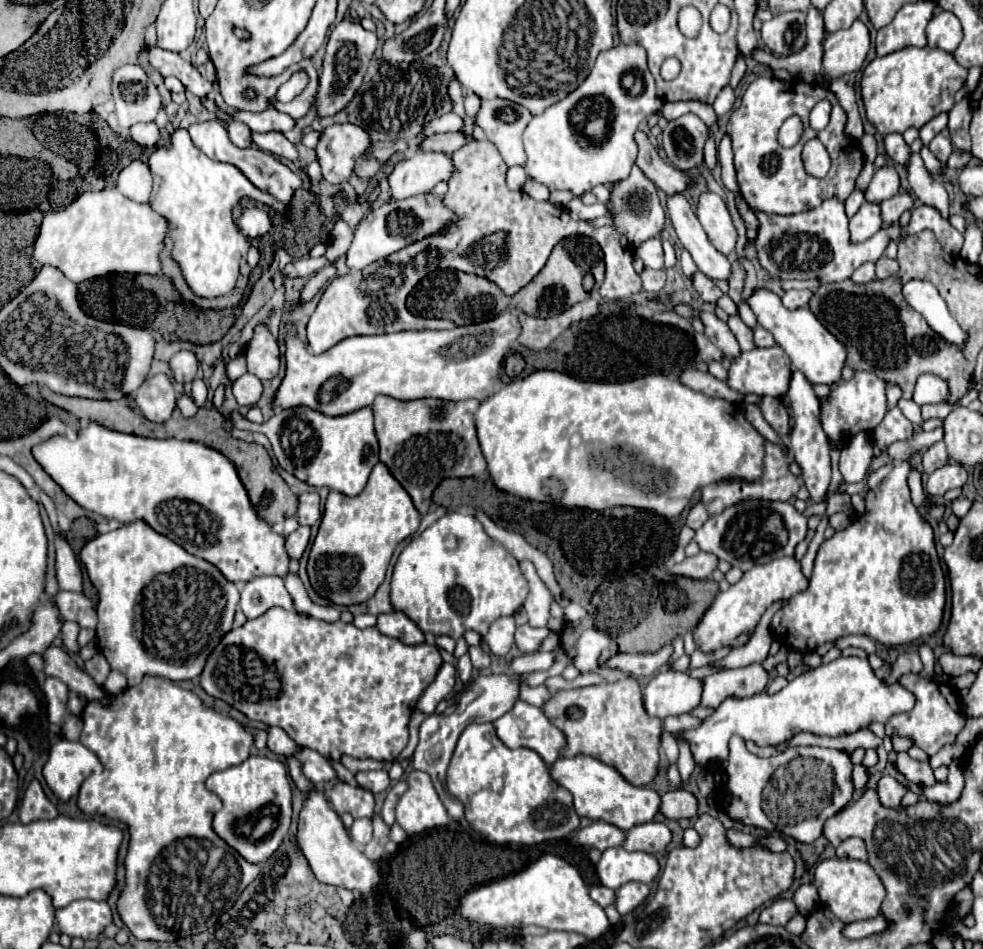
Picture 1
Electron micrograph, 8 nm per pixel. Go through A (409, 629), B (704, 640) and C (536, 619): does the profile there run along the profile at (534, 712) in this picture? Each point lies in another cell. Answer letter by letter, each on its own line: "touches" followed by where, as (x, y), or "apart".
A: apart
B: apart
C: apart

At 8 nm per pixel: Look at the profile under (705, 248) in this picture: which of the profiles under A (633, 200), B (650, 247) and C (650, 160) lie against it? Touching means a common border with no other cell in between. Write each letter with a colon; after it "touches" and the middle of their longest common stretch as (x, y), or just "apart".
A: touches (664, 207)
B: apart
C: touches (672, 193)

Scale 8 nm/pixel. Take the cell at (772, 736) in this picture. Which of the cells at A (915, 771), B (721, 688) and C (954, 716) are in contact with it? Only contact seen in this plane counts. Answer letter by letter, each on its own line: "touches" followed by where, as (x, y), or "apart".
A: apart
B: touches (739, 697)
C: touches (907, 710)

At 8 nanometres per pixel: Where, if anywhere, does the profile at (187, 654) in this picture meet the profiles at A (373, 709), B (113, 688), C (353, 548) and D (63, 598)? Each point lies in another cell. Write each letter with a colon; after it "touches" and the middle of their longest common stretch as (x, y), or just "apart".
A: touches (211, 652)
B: touches (122, 674)
C: apart
D: touches (97, 615)

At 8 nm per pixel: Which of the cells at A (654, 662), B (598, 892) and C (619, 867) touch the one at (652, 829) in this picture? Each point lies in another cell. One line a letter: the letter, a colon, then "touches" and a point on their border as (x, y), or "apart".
A: apart
B: apart
C: touches (638, 850)

